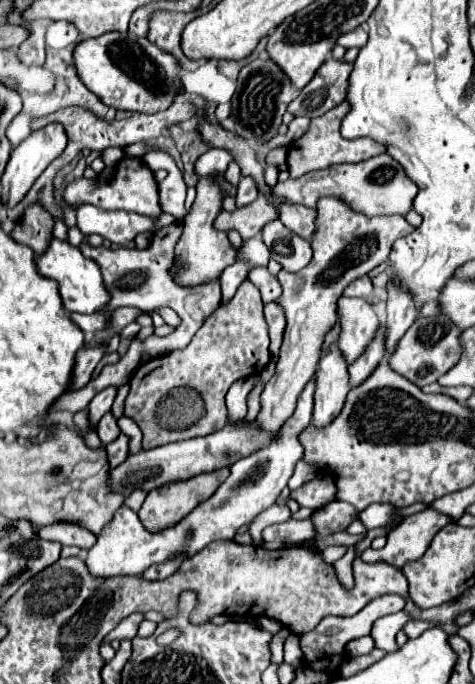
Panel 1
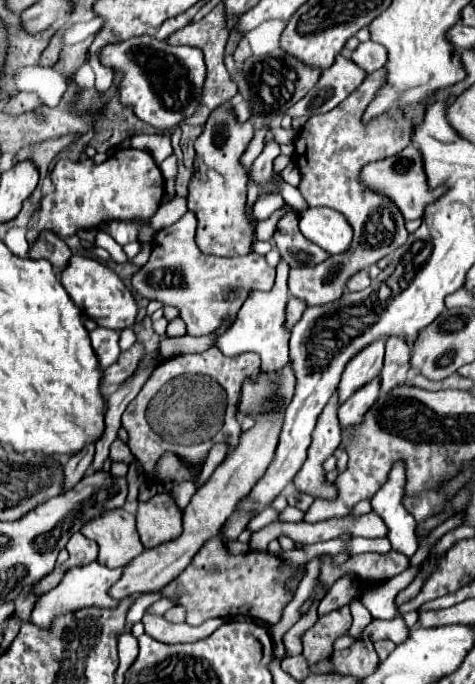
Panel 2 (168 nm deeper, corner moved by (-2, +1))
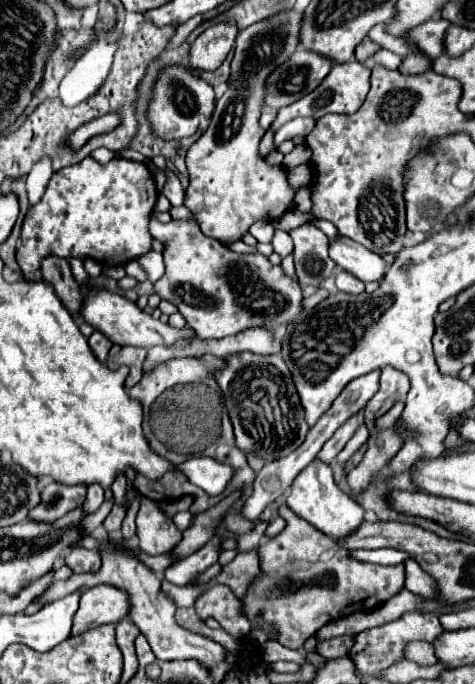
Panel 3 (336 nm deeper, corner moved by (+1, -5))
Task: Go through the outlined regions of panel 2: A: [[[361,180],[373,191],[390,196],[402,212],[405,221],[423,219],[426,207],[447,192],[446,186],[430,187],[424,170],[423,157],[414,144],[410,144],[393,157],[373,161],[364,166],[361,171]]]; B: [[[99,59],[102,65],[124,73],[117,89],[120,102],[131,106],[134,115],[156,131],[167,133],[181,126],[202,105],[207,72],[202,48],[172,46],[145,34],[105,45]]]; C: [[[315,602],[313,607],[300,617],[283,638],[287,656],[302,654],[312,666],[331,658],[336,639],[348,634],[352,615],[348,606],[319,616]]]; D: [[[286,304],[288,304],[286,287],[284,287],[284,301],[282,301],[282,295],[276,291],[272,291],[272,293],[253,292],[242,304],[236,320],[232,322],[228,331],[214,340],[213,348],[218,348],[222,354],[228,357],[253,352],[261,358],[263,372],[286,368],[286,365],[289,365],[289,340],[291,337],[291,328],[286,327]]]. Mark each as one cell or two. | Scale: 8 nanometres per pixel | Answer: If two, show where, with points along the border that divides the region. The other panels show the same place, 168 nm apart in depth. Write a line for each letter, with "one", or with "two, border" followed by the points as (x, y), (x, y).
A: one
B: one
C: two, border (319, 616), (301, 638), (301, 653)
D: one

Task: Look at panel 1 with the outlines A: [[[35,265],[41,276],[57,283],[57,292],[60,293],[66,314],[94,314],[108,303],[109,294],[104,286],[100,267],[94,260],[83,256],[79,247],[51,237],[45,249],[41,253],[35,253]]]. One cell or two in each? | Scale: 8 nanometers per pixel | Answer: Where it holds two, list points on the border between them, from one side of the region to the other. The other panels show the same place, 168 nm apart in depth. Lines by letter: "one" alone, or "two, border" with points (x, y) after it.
A: one

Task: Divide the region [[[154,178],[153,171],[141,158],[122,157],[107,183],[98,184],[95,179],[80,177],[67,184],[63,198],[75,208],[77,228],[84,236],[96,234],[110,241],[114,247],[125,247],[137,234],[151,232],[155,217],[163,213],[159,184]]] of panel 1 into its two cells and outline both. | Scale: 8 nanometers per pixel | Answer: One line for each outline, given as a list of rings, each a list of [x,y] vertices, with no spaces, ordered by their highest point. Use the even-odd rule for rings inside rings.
[[[122,157],[115,165],[112,179],[107,183],[98,184],[95,179],[88,180],[80,177],[67,184],[63,198],[74,208],[79,204],[90,203],[100,210],[135,212],[141,216],[157,217],[163,212],[160,207],[159,184],[154,178],[153,171],[144,164],[141,158]]]
[[[90,203],[79,204],[75,211],[77,228],[84,236],[102,236],[114,247],[125,247],[137,234],[151,232],[155,222],[155,217],[141,216],[135,212],[100,210]]]

